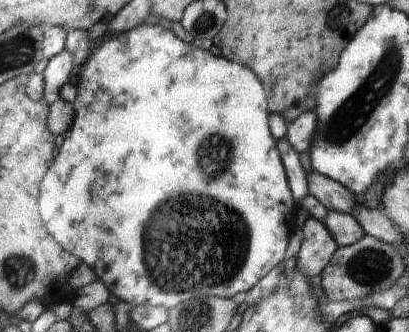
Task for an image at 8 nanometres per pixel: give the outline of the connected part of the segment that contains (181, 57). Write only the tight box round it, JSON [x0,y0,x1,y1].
[41,23,295,309]

